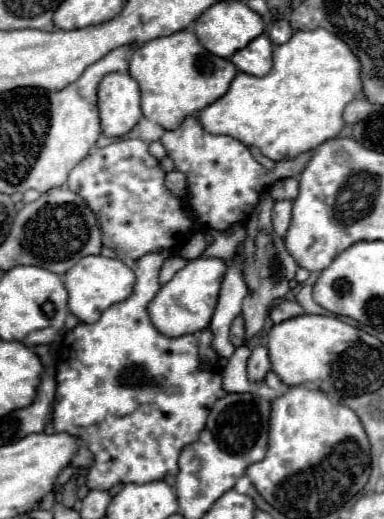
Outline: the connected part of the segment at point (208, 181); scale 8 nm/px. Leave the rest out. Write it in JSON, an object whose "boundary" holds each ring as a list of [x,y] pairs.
{"boundary":[[[187,116],[175,130],[165,130],[161,144],[165,146],[167,156],[175,162],[175,170],[187,176],[187,198],[195,220],[221,232],[243,222],[257,206],[259,194],[271,186],[271,182],[301,174],[303,166],[311,158],[309,154],[299,154],[299,158],[277,162],[277,172],[267,172],[251,156],[245,144],[231,136],[207,134],[197,122],[197,116]]]}

